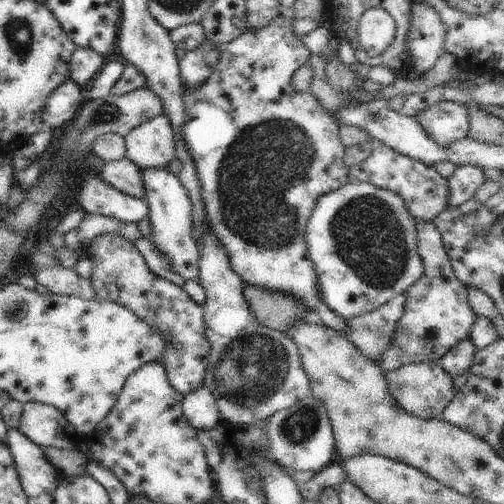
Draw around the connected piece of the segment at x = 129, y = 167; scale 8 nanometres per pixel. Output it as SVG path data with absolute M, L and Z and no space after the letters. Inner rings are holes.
M124 157L114 162L99 163L98 174L106 184L110 184L116 190L144 200L146 188L142 182L142 171L134 162Z

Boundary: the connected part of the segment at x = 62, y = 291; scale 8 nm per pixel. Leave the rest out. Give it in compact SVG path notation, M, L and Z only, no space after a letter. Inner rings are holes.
M62 265L38 270L35 280L60 296L75 296L86 300L94 300L96 296L91 280L82 278L75 270L64 268Z

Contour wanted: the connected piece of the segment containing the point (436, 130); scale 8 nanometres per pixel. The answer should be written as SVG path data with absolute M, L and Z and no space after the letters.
M434 102L418 112L416 118L426 134L430 134L430 138L444 148L468 137L468 107L459 102Z

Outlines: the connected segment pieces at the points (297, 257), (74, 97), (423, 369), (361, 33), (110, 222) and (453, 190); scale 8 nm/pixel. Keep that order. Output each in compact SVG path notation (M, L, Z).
M277 16L270 24L264 28L246 29L244 34L235 38L232 42L222 43L218 50L220 58L214 65L210 78L198 86L196 90L184 90L184 104L186 114L184 115L184 124L182 125L183 141L186 143L190 156L197 164L197 175L201 186L201 197L205 204L205 222L208 222L208 230L210 234L214 234L218 238L218 242L224 246L230 266L232 270L238 274L246 285L262 286L266 290L278 290L278 292L286 292L290 296L294 296L298 302L301 302L315 316L316 320L322 325L326 325L337 330L342 335L346 332L346 322L344 318L334 313L324 300L321 298L319 290L318 276L314 270L312 260L308 258L308 244L306 244L306 225L314 206L318 204L318 198L324 194L332 194L334 190L342 188L348 183L348 176L351 168L346 166L344 156L346 149L342 140L340 140L340 128L336 119L328 113L328 110L320 104L314 94L309 91L296 91L292 86L292 77L300 67L308 64L311 51L304 46L302 39L299 39L293 31L294 18L286 18L286 16Z
M68 79L49 97L44 106L42 120L45 127L60 131L64 124L72 121L83 106L82 90L76 82Z
M440 361L425 362L424 364L410 363L394 370L388 370L385 375L388 381L388 390L400 408L408 414L422 418L422 420L441 418L442 412L455 395L454 380L442 368Z
M382 7L369 8L359 18L356 39L370 58L388 52L395 36L395 20Z
M86 214L80 226L65 236L65 245L77 251L84 244L89 244L102 234L118 234L134 243L142 236L136 223L124 224L124 222L118 222L118 220L107 216Z
M472 164L457 166L453 174L447 178L450 190L448 209L456 208L473 198L474 193L487 181L484 170Z

